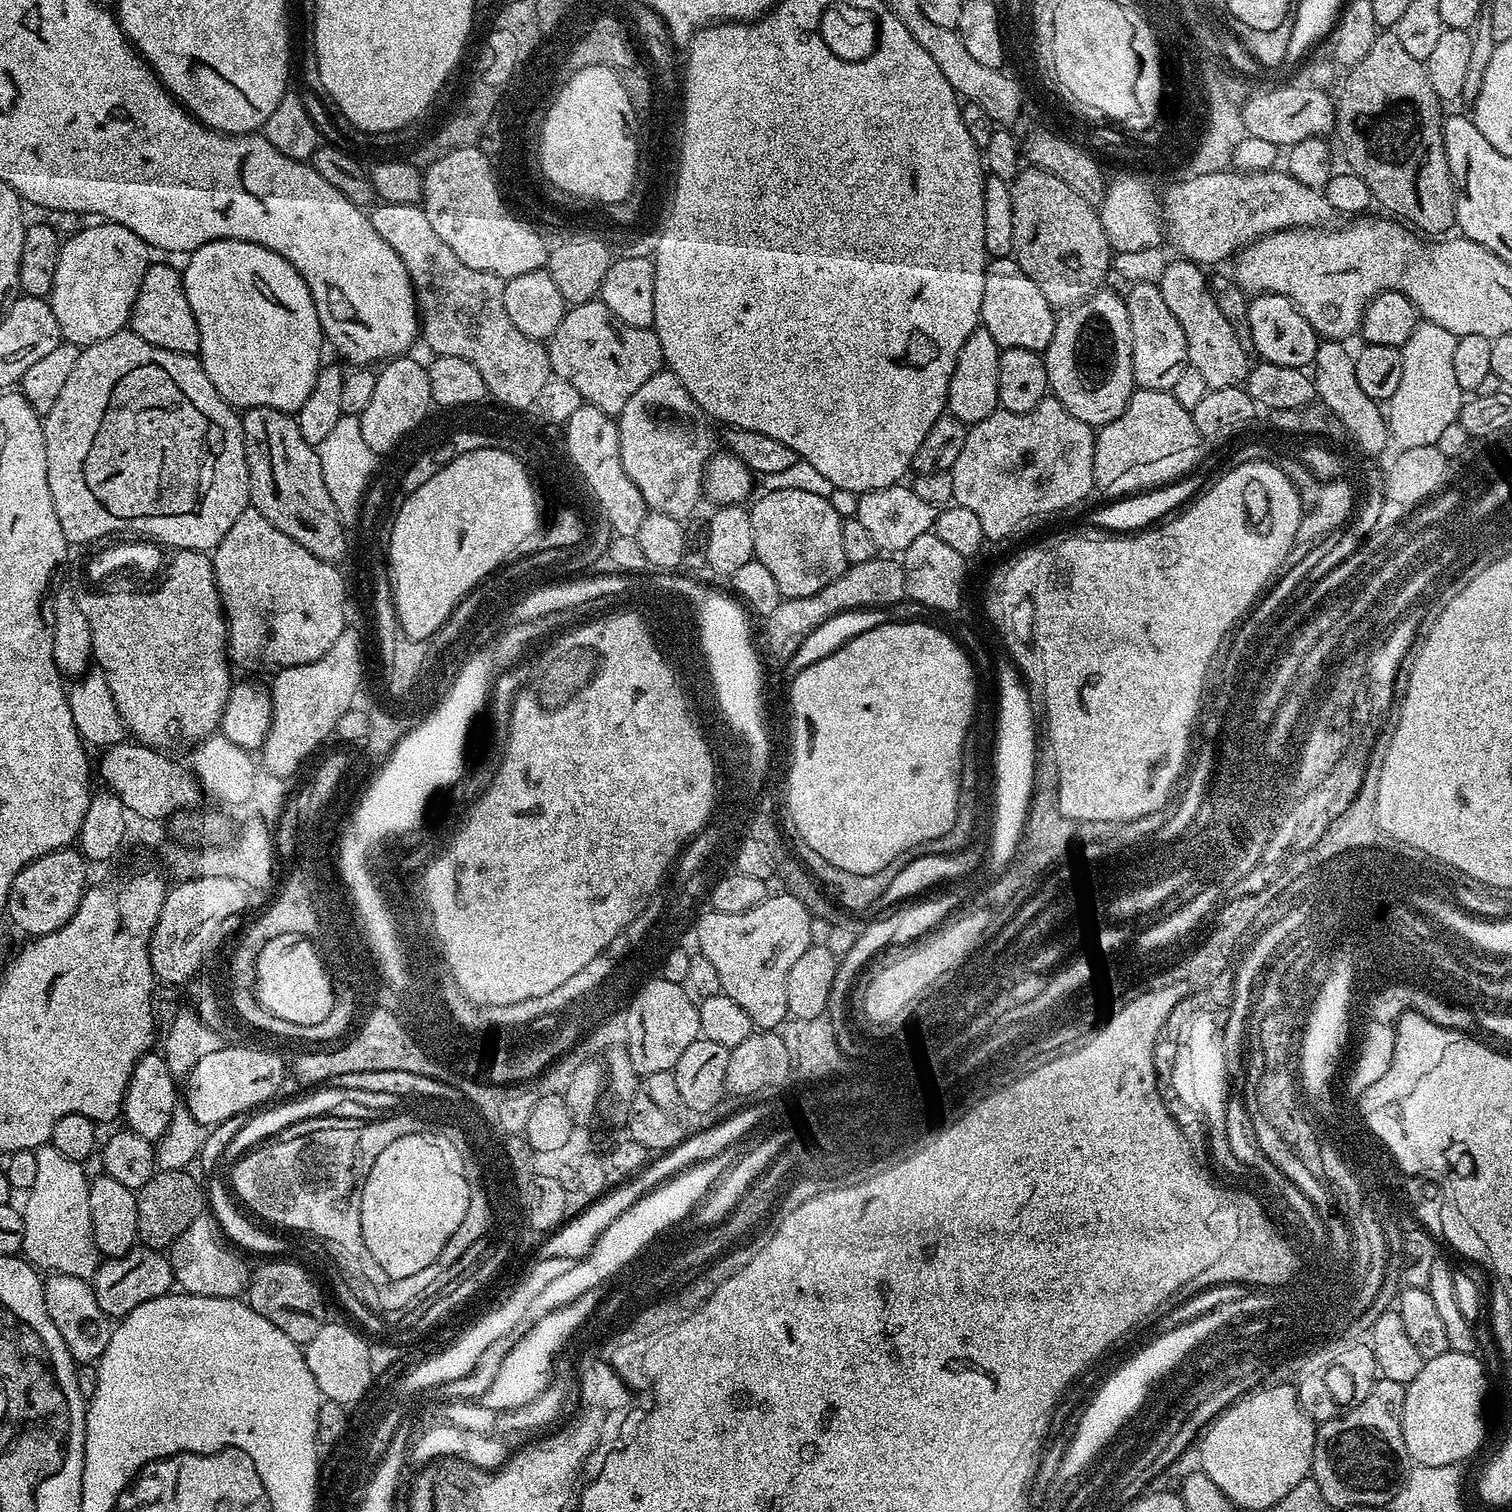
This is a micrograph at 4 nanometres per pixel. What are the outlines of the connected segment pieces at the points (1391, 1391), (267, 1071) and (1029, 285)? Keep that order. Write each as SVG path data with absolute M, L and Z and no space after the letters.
M1377 1379L1372 1385L1370 1394L1366 1394L1366 1398L1358 1402L1358 1406L1354 1406L1338 1418L1323 1421L1317 1427L1310 1476L1318 1482L1318 1490L1322 1490L1322 1495L1326 1498L1326 1502L1330 1502L1332 1509L1350 1510L1354 1506L1370 1506L1371 1504L1388 1506L1398 1494L1402 1477L1410 1464L1406 1438L1402 1434L1404 1390L1405 1385L1398 1382Z
M221 1046L214 1054L206 1054L188 1073L188 1089L183 1089L182 1096L188 1099L186 1107L197 1122L219 1126L232 1116L251 1113L273 1099L271 1096L279 1090L284 1076L286 1080L286 1060L284 1064L278 1053L250 1047Z
M992 258L986 264L986 286L982 286L982 310L980 311L980 323L994 338L994 342L1000 349L1017 348L1018 350L1034 350L1043 353L1050 346L1050 338L1054 338L1057 313L1052 304L1046 302L1046 297L1038 286L1034 286L1031 278L1026 278L1022 266L1018 266L1012 258Z

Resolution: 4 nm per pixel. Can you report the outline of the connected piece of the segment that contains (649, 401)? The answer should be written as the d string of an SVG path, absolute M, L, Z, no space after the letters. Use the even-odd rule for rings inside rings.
M661 370L654 374L633 394L630 402L622 406L618 417L620 430L620 457L622 458L622 470L642 490L642 498L648 503L653 512L661 512L670 518L684 522L687 516L696 508L696 503L702 500L704 491L704 474L708 467L708 461L713 455L712 436L708 433L709 417L690 398L690 390L678 382L678 378L672 372Z

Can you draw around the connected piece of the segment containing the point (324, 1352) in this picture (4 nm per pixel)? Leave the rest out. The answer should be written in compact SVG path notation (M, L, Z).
M325 1322L318 1334L303 1345L302 1351L306 1366L310 1366L310 1374L314 1374L314 1382L318 1382L318 1390L323 1399L353 1406L364 1395L369 1395L368 1348L352 1332L348 1332L348 1322Z

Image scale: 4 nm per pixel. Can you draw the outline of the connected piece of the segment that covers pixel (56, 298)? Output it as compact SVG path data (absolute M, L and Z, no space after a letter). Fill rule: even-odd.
M92 222L89 228L83 228L71 233L60 245L50 303L54 318L58 318L61 337L69 344L87 346L102 338L110 338L110 334L115 332L125 331L150 263L150 249L138 234L134 234L134 230L126 230L126 226L121 224Z

